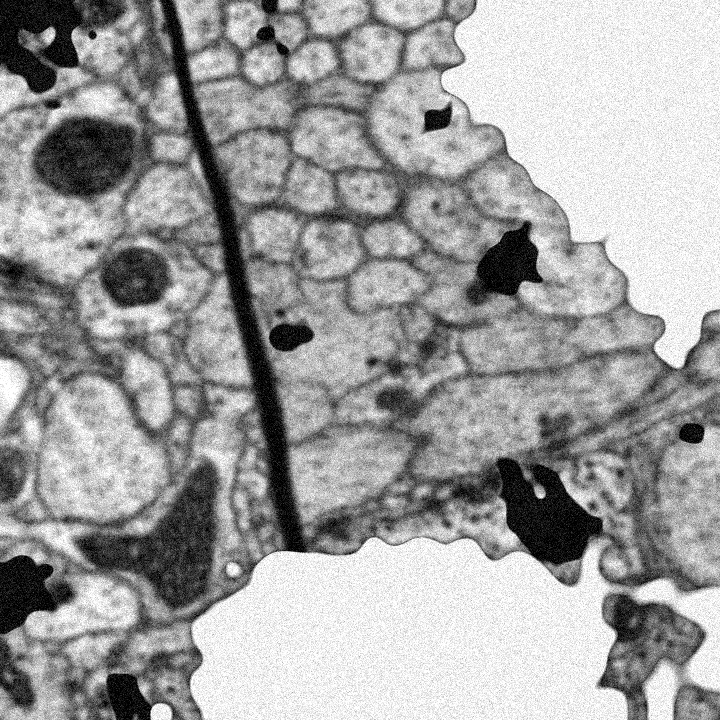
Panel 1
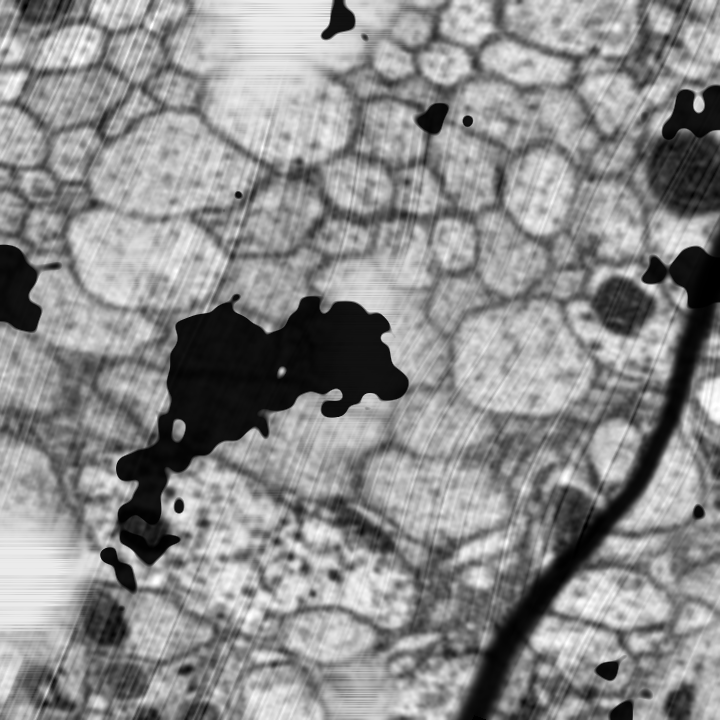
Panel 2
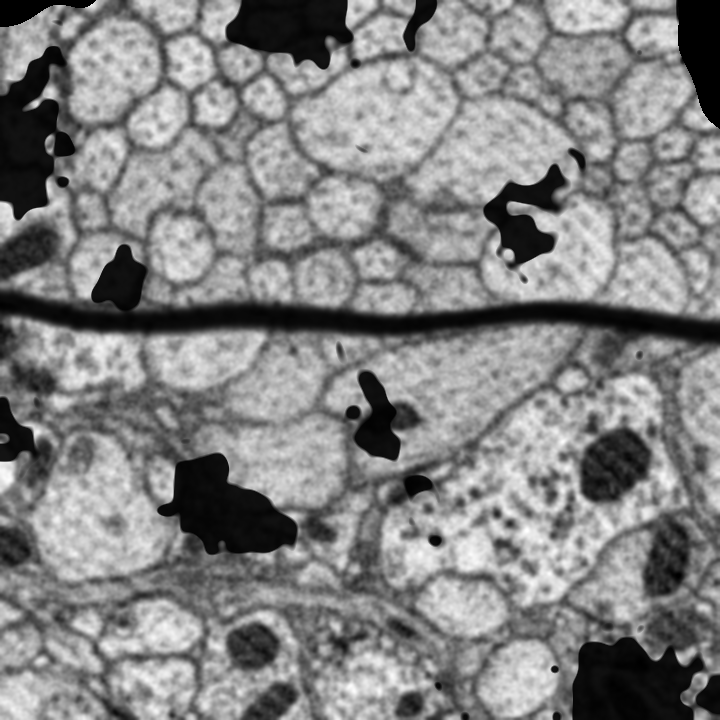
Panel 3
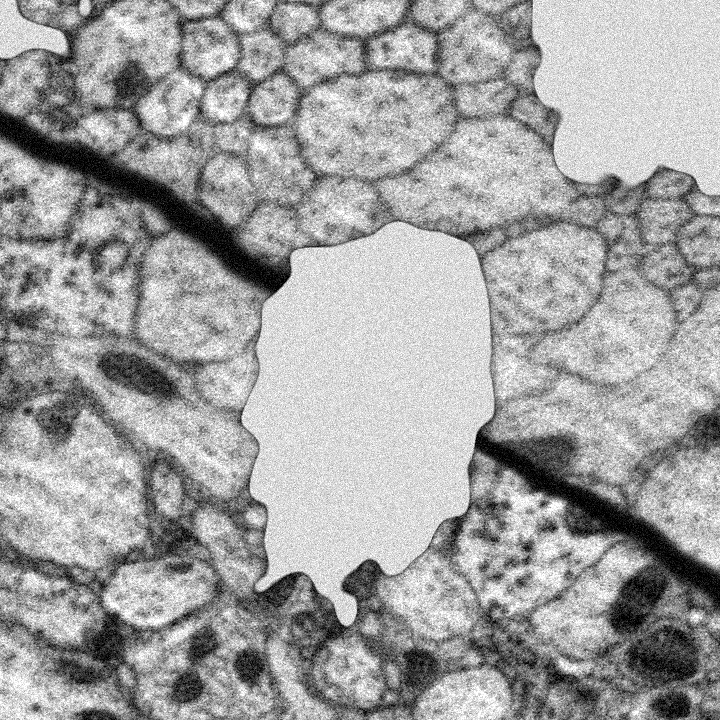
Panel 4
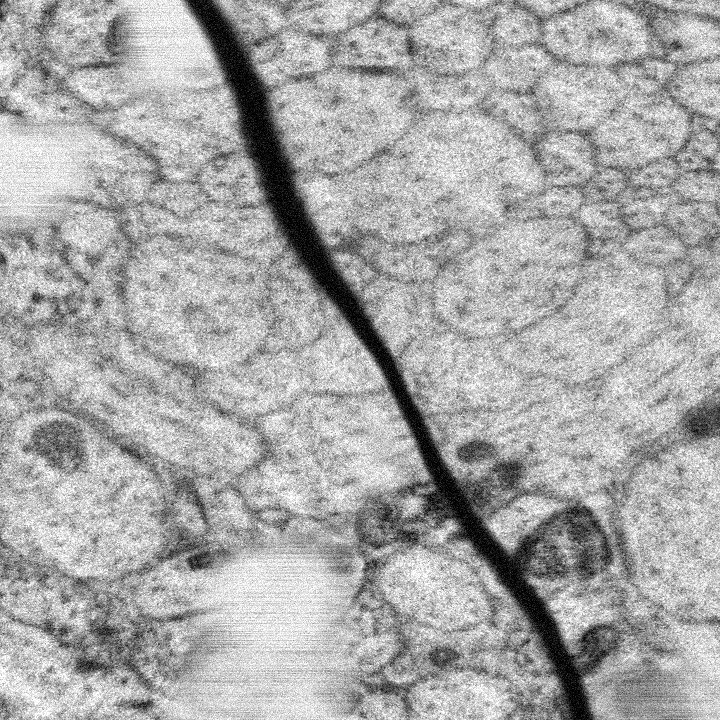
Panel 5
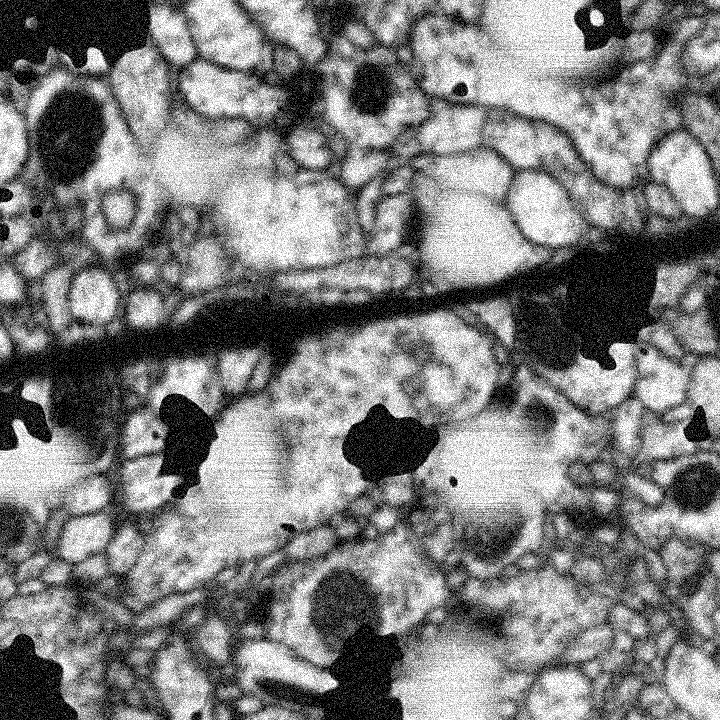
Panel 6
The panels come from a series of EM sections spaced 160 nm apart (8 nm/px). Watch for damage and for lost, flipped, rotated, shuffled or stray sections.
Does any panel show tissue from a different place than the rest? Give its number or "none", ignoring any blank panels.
6

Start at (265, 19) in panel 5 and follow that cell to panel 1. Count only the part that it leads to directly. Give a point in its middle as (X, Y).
(329, 17)

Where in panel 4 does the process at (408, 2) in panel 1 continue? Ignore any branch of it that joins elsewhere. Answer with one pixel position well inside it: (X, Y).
(377, 6)

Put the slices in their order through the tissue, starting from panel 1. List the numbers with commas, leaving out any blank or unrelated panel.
1, 2, 3, 4, 5

